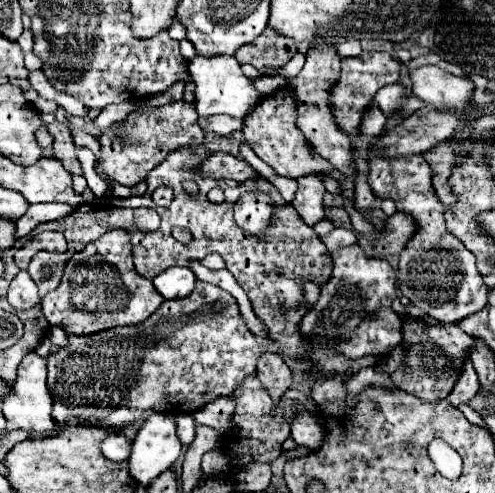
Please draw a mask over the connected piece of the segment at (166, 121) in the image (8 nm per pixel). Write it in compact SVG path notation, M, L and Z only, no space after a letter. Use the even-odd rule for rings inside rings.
M177 101L177 103L165 105L165 107L153 109L145 115L131 113L127 117L127 121L119 125L113 139L111 139L109 133L103 133L103 135L97 137L97 141L101 145L101 151L103 151L97 157L97 169L103 175L107 175L111 181L117 181L125 187L133 187L139 181L145 181L149 171L153 167L157 167L165 159L165 155L169 155L171 151L179 149L185 143L201 145L205 141L203 139L203 129L199 127L197 117L199 115L195 111L195 105L185 103L185 101Z

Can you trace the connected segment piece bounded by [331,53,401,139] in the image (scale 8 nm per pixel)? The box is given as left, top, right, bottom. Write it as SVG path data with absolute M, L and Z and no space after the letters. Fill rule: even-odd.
M371 53L371 61L363 61L359 57L349 57L341 61L341 79L331 89L331 99L333 99L333 113L337 119L337 125L343 129L343 133L349 139L359 137L359 123L365 109L373 101L379 87L399 81L399 71L401 71L401 63L395 61L389 53Z

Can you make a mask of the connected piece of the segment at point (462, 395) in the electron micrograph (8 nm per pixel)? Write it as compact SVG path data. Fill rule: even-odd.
M467 361L465 367L463 367L463 373L461 373L461 377L459 377L459 383L457 383L457 387L451 391L451 395L447 397L447 401L449 401L451 407L457 407L457 409L459 409L461 405L469 403L469 401L477 395L477 391L479 391L477 373L475 373L471 361Z

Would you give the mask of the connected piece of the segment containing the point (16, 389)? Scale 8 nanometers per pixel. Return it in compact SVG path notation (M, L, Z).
M33 351L33 353L27 353L27 357L21 361L17 371L19 373L17 373L15 383L11 385L11 393L7 395L7 399L3 403L3 415L5 415L9 427L21 427L21 429L33 433L35 439L41 439L41 433L57 427L57 423L51 417L53 399L47 389L47 361Z

